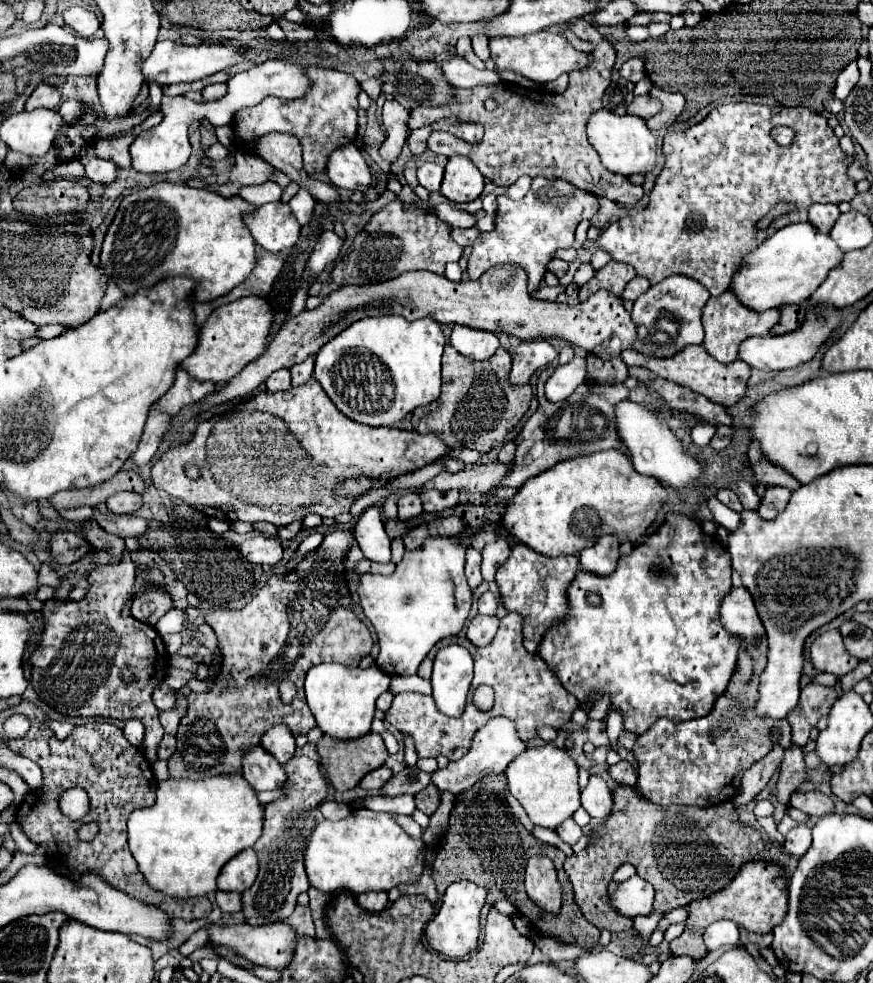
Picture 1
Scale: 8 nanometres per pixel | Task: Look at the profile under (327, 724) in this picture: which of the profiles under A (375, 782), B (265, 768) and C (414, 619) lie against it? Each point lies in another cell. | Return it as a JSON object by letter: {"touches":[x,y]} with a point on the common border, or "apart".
{"A":"apart","B":"apart","C":{"touches":[382,670]}}

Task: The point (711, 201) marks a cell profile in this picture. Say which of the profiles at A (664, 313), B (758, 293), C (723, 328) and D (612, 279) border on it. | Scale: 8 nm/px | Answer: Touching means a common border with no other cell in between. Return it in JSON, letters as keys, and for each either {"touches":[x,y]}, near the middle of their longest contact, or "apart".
{"A":{"touches":[686,276]},"B":{"touches":[761,245]},"C":{"touches":[720,294]},"D":{"touches":[626,263]}}

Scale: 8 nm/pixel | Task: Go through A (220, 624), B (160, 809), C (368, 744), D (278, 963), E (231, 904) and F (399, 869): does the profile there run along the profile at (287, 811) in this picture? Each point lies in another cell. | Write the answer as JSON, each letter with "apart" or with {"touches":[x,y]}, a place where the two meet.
{"A":"apart","B":{"touches":[262,827]},"C":{"touches":[324,776]},"D":{"touches":[262,925]},"E":{"touches":[241,901]},"F":{"touches":[302,851]}}

